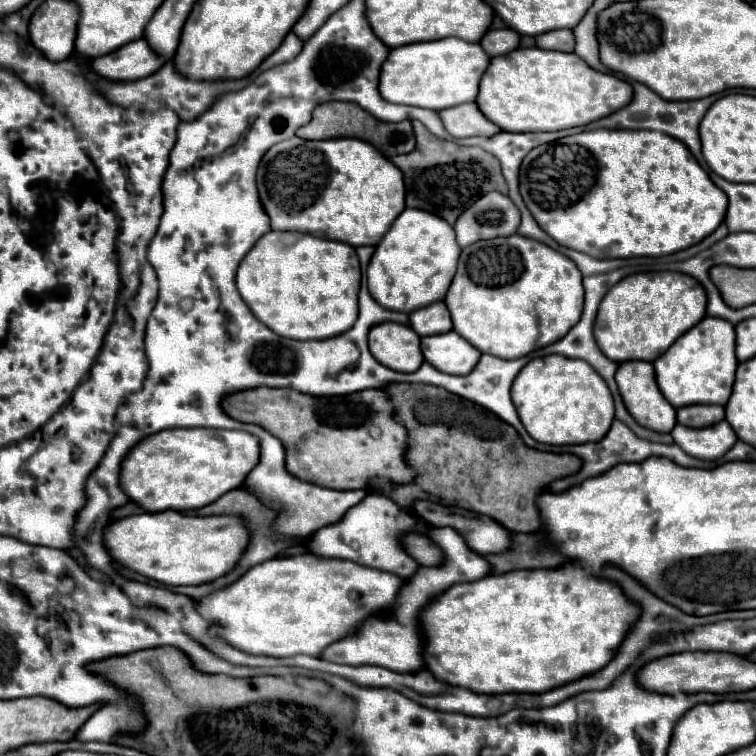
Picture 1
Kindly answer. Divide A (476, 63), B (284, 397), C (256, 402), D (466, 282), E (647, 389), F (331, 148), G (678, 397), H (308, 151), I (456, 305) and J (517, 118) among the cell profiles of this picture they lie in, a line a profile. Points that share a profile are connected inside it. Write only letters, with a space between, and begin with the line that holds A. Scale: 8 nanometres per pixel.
A
B C
D I
E
F H
G
J

